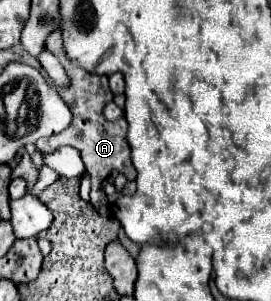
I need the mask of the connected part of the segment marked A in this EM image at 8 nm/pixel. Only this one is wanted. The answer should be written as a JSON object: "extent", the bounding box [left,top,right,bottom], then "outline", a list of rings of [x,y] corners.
{"extent":[37,32,137,214],"outline":[[[53,32],[49,38],[47,38],[47,46],[45,46],[51,54],[55,54],[59,58],[59,62],[63,64],[63,68],[67,70],[69,78],[71,78],[71,88],[67,90],[59,90],[59,94],[63,96],[63,100],[67,102],[67,106],[71,108],[73,112],[73,122],[67,130],[55,134],[55,136],[49,136],[49,138],[41,138],[37,142],[37,150],[41,152],[55,152],[59,146],[73,146],[81,152],[81,158],[85,162],[85,170],[91,174],[91,202],[93,206],[101,212],[101,214],[111,214],[111,204],[107,202],[107,196],[105,196],[105,190],[101,186],[101,182],[113,172],[121,172],[125,174],[129,180],[135,180],[137,178],[137,172],[133,168],[133,162],[131,162],[131,150],[129,150],[129,144],[125,140],[125,134],[127,134],[127,120],[125,118],[119,118],[115,122],[109,122],[105,120],[103,116],[103,108],[109,100],[113,100],[113,92],[109,90],[109,84],[107,84],[107,76],[105,74],[87,74],[85,68],[73,64],[67,54],[65,54],[65,48],[63,48],[63,38],[61,38],[61,32]]]}

